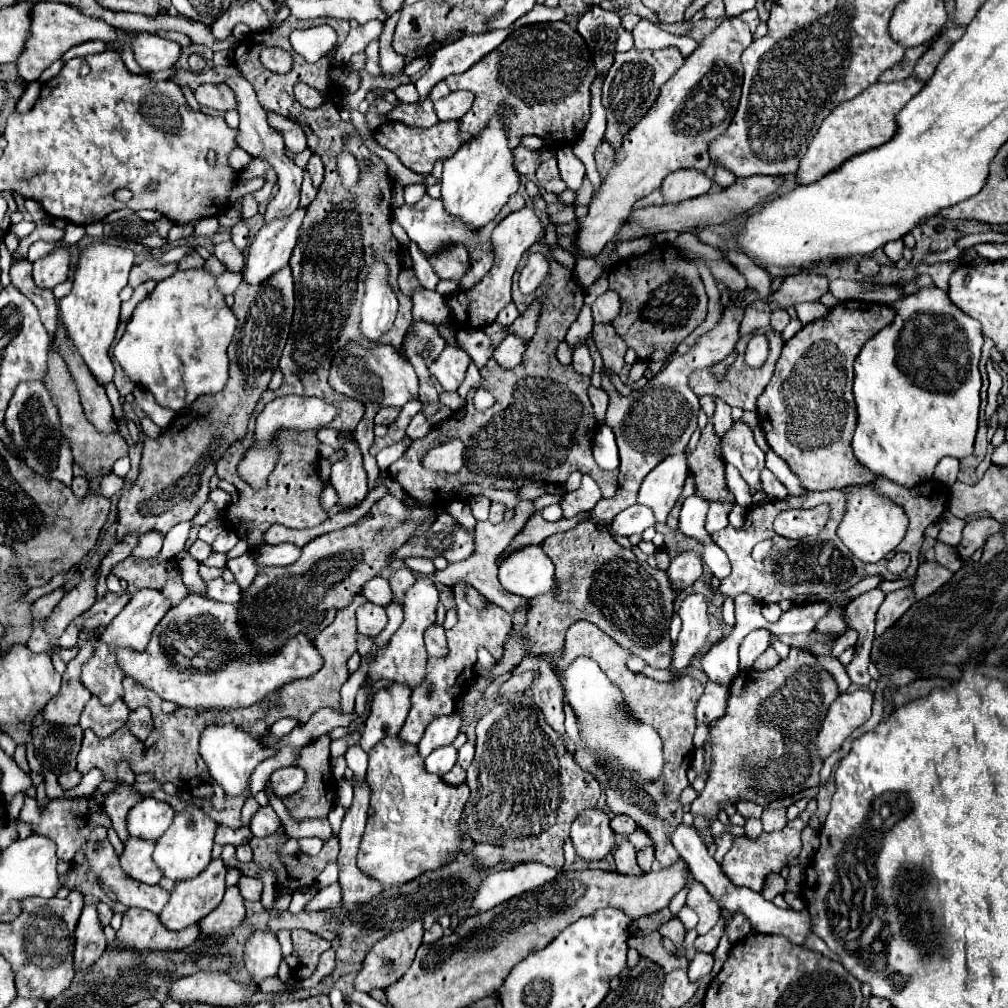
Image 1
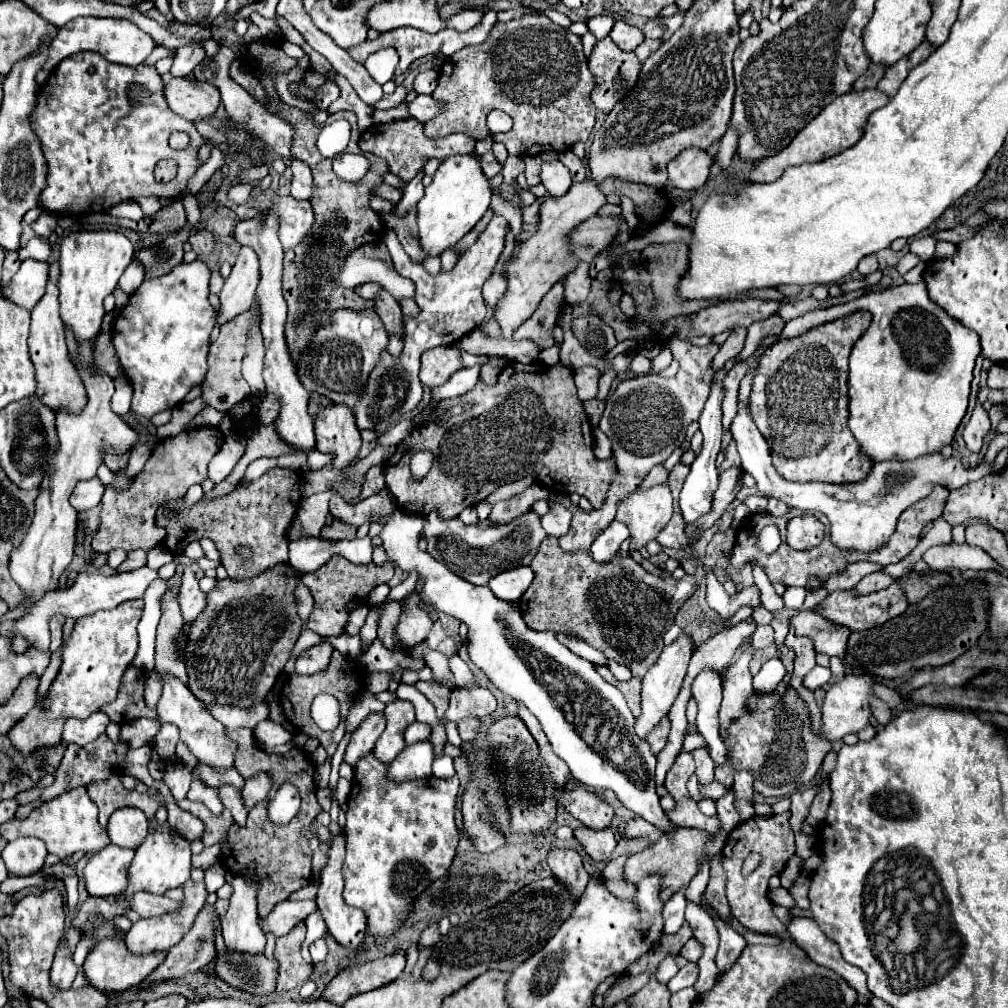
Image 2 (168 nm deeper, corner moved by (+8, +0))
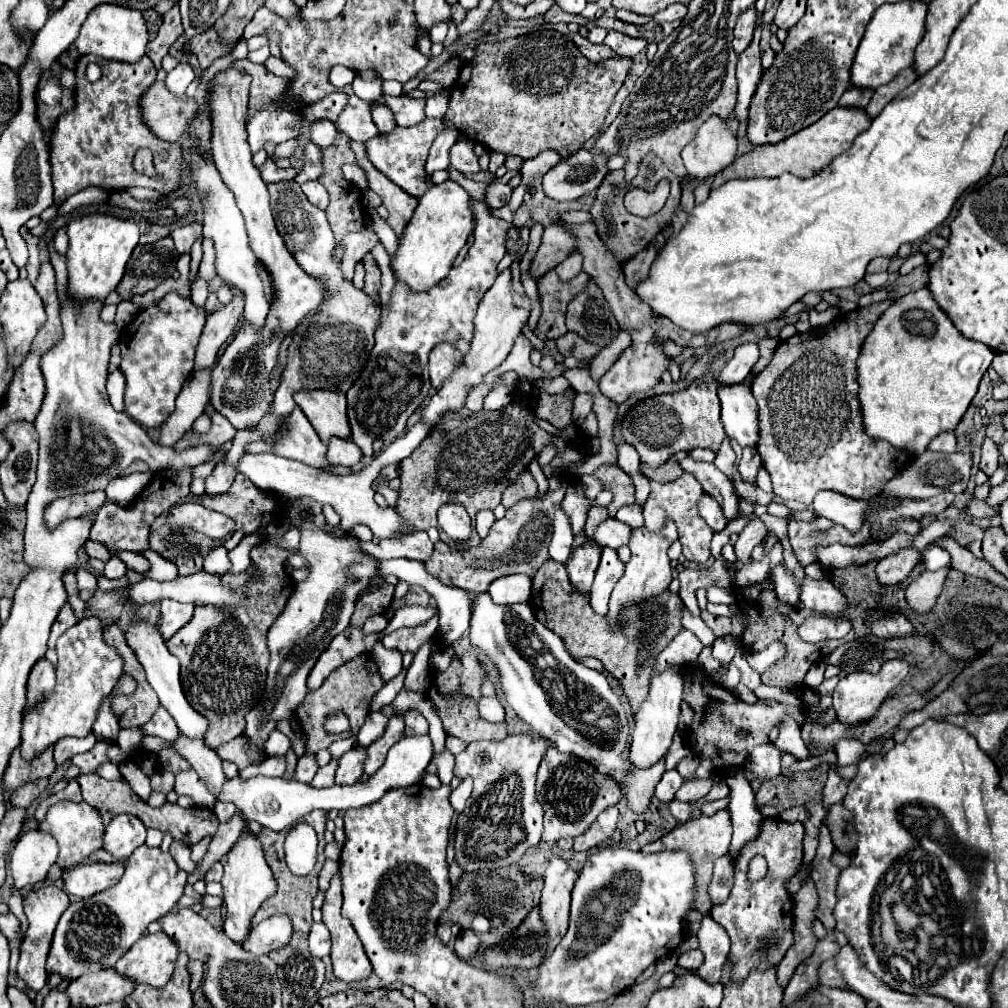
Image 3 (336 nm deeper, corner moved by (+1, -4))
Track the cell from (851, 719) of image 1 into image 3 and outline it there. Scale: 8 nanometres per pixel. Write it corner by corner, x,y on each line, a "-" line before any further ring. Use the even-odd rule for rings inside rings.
891,659
883,663
879,673
861,673
861,671
849,673
839,681
837,689
833,691
833,709
837,713
837,719
841,723
859,723
871,719
885,701
885,697
905,681
907,673
909,673
909,663
905,659

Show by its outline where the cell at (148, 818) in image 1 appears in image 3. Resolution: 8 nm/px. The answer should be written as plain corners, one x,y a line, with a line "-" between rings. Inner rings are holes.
117,815
103,835
103,849
117,857
127,859
139,845
145,843
145,827
135,815

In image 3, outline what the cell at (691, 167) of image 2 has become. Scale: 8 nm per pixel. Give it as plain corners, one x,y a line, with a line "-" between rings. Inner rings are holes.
711,115
699,127
695,139
681,151
681,157
689,175
707,179
725,169
735,159
735,151
737,137
723,119

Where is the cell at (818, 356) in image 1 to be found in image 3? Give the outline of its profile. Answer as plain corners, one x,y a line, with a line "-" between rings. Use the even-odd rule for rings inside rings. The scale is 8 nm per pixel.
885,299
881,303
869,307
857,307
845,315
839,315
829,325
811,329
807,333
797,333
791,339
783,341
771,363
753,377
753,397
759,405
759,443
757,453
763,461
763,467
771,473
773,493
781,499
801,501
811,505
813,497
819,489
829,489
835,493
843,493
853,499
869,501
877,493
883,491
887,481
913,463
913,455
909,451
899,451
883,441
883,445
875,445
865,433
861,419
861,405
857,397
857,371
855,361
859,357
859,349
881,317
881,313
893,303
893,299

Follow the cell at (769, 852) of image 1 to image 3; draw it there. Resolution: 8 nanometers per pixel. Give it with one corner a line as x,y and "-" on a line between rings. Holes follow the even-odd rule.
765,819
759,837
749,843
735,859
735,885
725,903
713,905
711,917
725,927
731,937
731,977
729,981
739,983
753,969
775,967
793,945
793,899
787,891
787,881
799,871
803,863
803,835
801,823
785,823
781,819
-
755,855
767,859
769,871
761,881
747,881
747,865

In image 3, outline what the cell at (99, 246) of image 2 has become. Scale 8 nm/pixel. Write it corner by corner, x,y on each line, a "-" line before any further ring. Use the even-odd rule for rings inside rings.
95,213
75,217
69,227
69,251
67,251
67,269
69,269
69,295
77,301
89,299
105,299
119,285
125,263
129,261
137,241
139,241
139,225
133,221
121,221
111,215

